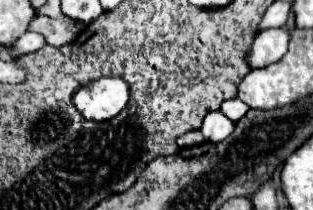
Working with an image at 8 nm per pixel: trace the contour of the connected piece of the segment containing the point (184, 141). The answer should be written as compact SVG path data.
M196 130L196 132L186 132L186 134L178 136L178 146L180 146L180 148L198 146L198 144L202 144L202 142L204 142L204 136L202 136L200 130Z

